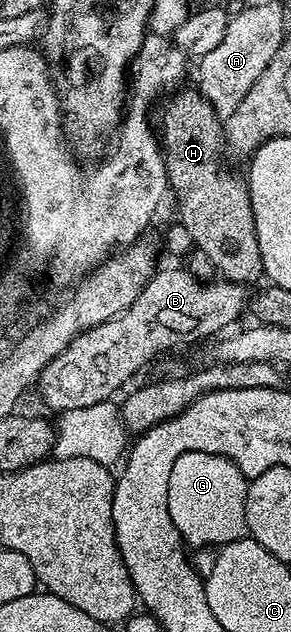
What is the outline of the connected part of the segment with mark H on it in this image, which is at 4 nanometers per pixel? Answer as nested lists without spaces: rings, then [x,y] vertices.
[[[181,88],[175,92],[162,115],[160,125],[160,143],[166,161],[166,175],[169,188],[176,195],[178,203],[178,221],[192,236],[195,248],[208,256],[221,279],[236,282],[238,285],[249,286],[263,278],[263,259],[260,256],[259,240],[256,239],[255,216],[252,215],[250,188],[224,165],[221,155],[225,152],[225,126],[223,120],[212,107],[209,100],[197,88]]]

